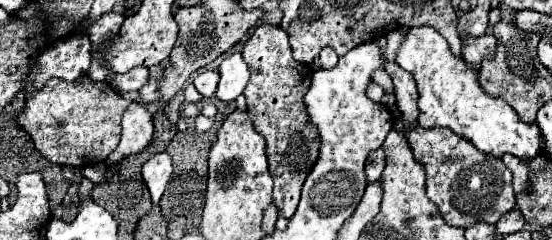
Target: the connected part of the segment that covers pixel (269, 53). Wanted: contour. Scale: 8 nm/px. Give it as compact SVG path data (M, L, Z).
M262 23L254 35L242 47L244 61L250 67L250 81L244 89L248 103L248 115L258 133L266 139L266 155L270 163L270 175L274 179L274 205L280 215L290 219L300 201L300 189L308 177L308 171L318 161L320 133L306 115L302 97L306 95L312 79L312 69L298 63L292 57L288 35L274 25Z

